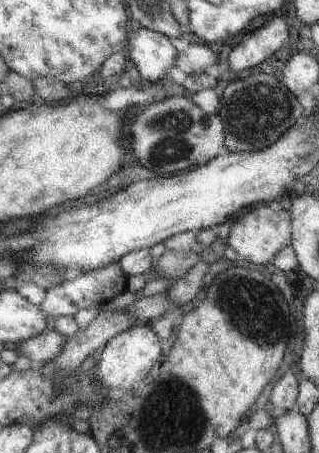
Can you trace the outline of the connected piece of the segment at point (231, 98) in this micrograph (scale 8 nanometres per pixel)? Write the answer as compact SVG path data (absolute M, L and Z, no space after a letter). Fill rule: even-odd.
M252 74L244 80L234 80L224 88L219 98L217 116L220 116L224 128L228 130L224 130L223 146L230 152L254 152L274 144L302 114L297 98L290 92L283 91L280 82L270 74ZM258 80L266 80L266 84ZM258 126L264 130L260 130Z

